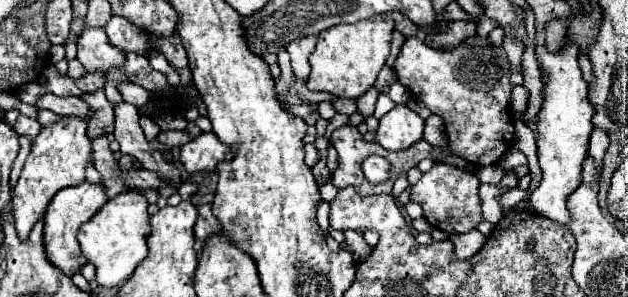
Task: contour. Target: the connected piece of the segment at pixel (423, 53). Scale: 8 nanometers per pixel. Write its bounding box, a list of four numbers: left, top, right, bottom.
[394,36,514,166]

